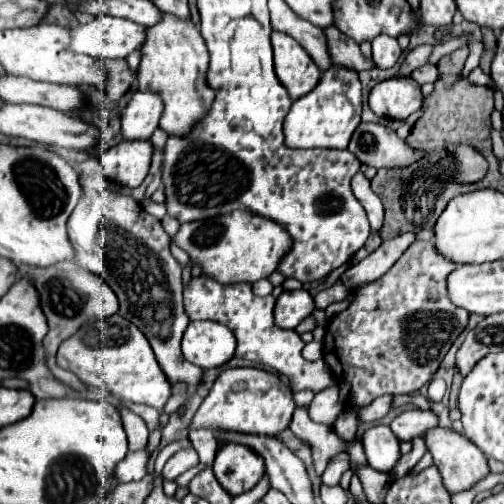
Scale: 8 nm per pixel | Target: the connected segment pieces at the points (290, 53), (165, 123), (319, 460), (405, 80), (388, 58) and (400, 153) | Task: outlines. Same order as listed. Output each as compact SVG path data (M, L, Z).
M272 32L274 70L292 100L308 94L320 80L320 68L310 54L288 34Z
M164 14L156 26L146 28L146 40L144 46L140 46L140 54L138 90L152 90L164 98L160 128L166 134L186 134L192 124L206 114L214 100L214 92L204 80L208 70L208 48L198 26L192 20L180 22L180 18L172 18L172 14Z
M296 408L294 418L290 422L290 430L298 436L304 438L310 448L312 448L312 462L314 462L314 470L320 476L328 464L328 460L338 454L342 448L346 450L346 444L340 442L340 438L336 434L332 434L334 430L326 424L316 424L308 418L308 410L306 408Z
M396 76L376 84L370 90L368 104L380 118L406 120L410 114L420 110L422 98L424 96L420 92L420 84L408 76Z
M378 34L372 40L372 58L376 68L392 68L400 58L402 48L398 46L398 40L388 34Z
M360 122L350 138L348 150L362 164L374 168L404 168L420 158L420 152L406 146L394 130L374 122Z

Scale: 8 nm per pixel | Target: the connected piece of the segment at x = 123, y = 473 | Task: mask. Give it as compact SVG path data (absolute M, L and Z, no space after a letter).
M148 448L144 450L136 450L136 452L128 452L124 460L120 460L114 468L114 478L116 482L138 482L140 478L144 478L148 474L148 460L150 460L150 452Z

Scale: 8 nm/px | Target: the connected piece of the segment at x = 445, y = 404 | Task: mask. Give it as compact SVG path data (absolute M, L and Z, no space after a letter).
M449 392L445 394L441 402L432 403L431 411L438 416L439 426L452 428L452 421L450 420Z

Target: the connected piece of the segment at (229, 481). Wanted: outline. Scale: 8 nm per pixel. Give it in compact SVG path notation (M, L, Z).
M236 442L224 444L216 452L212 470L222 488L232 496L252 490L266 474L264 460L260 458L260 454Z

